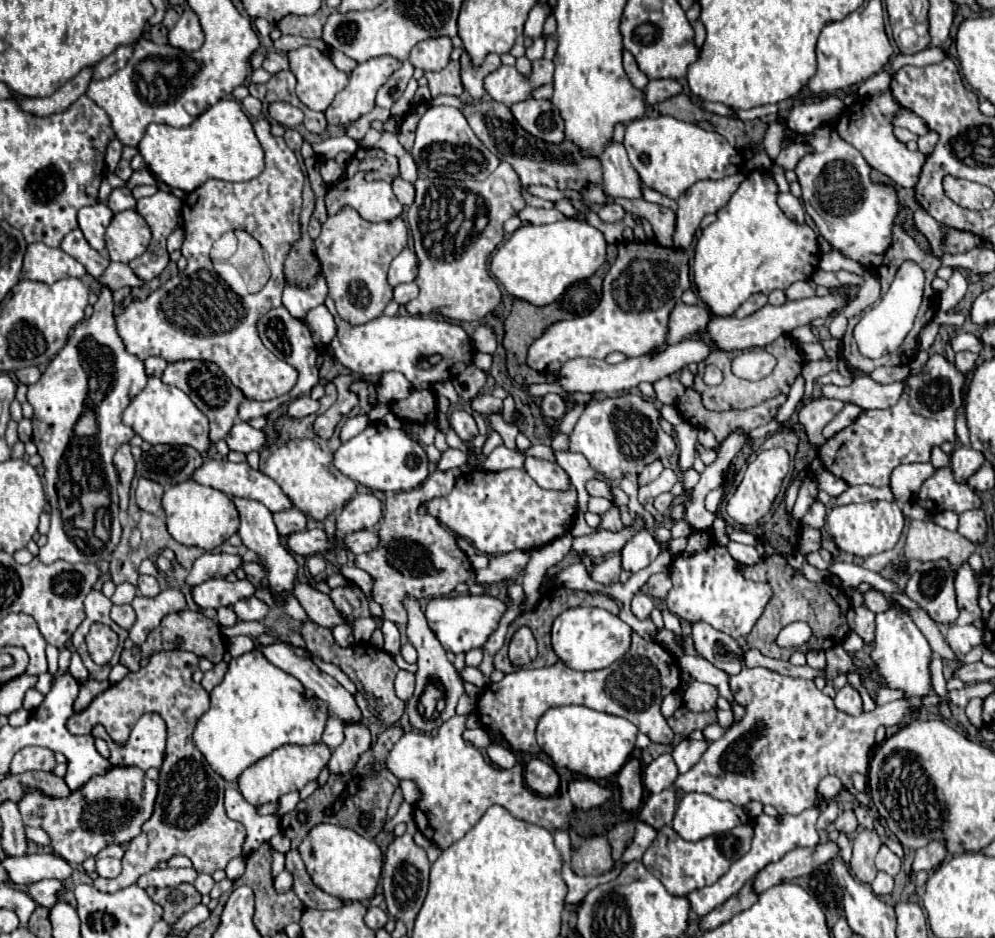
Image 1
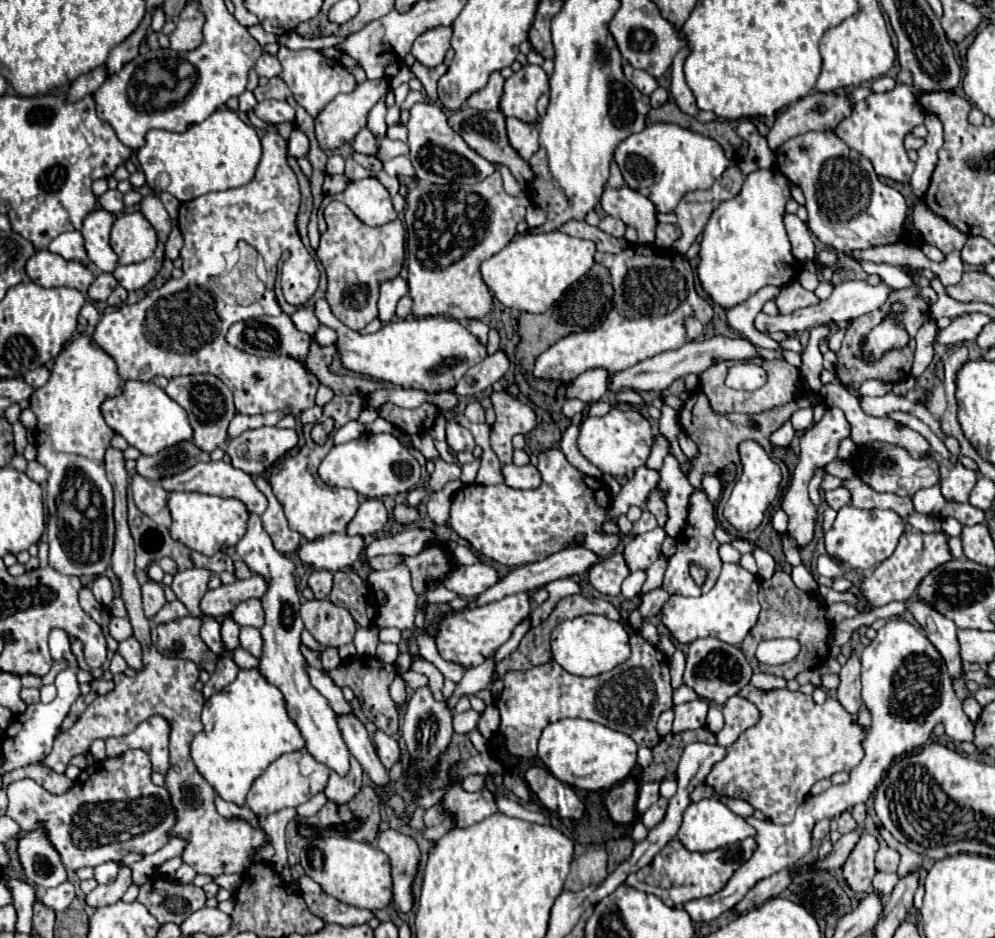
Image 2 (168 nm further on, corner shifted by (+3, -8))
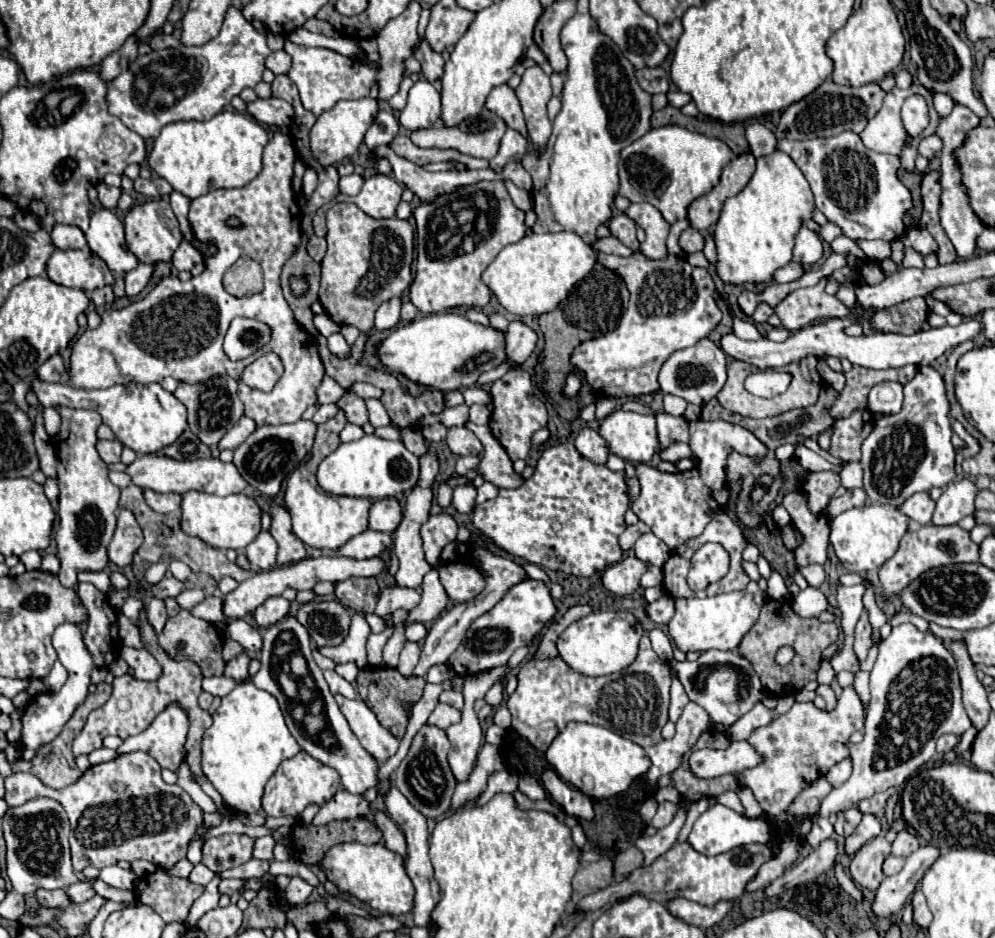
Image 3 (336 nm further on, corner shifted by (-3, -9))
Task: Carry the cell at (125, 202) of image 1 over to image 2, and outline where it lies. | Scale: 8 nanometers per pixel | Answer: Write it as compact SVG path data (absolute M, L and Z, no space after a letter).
M107 189L101 197L99 197L99 203L105 211L117 215L123 211L123 195L117 191L117 189Z

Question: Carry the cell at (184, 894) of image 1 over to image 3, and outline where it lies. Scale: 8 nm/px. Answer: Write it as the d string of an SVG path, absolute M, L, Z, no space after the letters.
M155 870L139 880L135 896L141 904L151 906L165 922L185 922L191 904L203 894L203 890L203 886L185 878L175 878L163 870Z

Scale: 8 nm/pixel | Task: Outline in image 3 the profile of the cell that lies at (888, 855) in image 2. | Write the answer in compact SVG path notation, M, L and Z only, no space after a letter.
M901 830L897 834L897 840L891 844L891 856L907 858L919 848L919 836L913 830Z

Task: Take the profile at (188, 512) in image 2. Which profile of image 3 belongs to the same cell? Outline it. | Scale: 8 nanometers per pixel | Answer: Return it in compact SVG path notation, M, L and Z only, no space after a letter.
M191 490L183 494L181 510L183 510L181 530L189 536L197 536L199 540L203 540L213 548L241 550L249 542L253 542L255 536L261 532L261 508L251 496L245 496L245 494L241 496L231 494L221 498L221 496Z

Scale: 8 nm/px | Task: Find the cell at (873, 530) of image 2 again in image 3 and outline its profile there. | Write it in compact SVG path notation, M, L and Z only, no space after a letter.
M865 504L859 508L851 508L831 522L831 544L839 562L847 568L847 572L869 572L881 568L899 548L903 534L907 532L909 518L897 512L889 504Z

